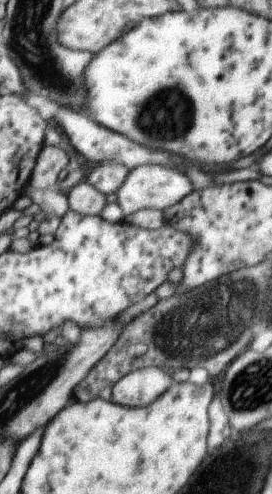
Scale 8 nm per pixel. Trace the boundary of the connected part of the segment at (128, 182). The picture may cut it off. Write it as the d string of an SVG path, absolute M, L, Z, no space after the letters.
M142 165L128 171L124 184L118 188L116 200L122 209L124 216L130 216L142 209L154 210L170 209L180 204L186 197L194 193L194 186L188 176L175 168L160 165Z

